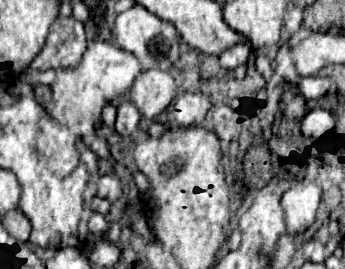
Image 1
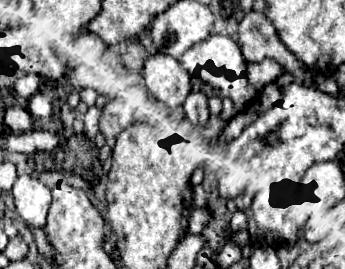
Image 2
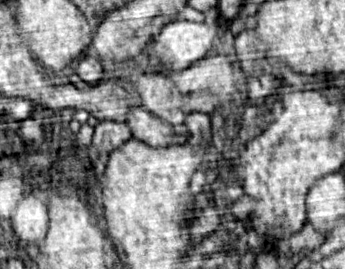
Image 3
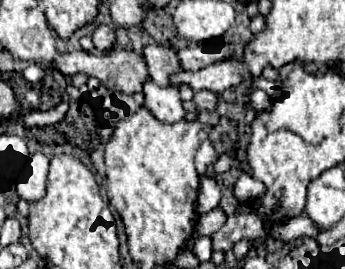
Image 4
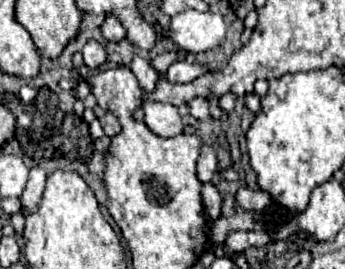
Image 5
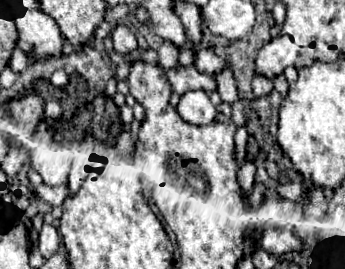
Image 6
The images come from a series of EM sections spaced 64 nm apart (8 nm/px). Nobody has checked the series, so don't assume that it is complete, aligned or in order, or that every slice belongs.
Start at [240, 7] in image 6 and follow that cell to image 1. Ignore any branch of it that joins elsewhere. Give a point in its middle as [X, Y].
[154, 42]

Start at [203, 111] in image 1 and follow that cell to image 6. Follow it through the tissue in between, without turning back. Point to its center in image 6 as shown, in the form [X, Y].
[195, 107]

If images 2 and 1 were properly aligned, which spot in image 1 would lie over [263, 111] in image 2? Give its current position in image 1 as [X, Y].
[61, 119]

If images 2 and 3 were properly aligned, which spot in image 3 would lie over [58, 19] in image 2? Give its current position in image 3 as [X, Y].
[56, 47]

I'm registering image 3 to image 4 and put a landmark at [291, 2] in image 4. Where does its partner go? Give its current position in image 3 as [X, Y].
[273, 16]

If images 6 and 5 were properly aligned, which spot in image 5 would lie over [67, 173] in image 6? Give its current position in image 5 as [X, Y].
[24, 182]

